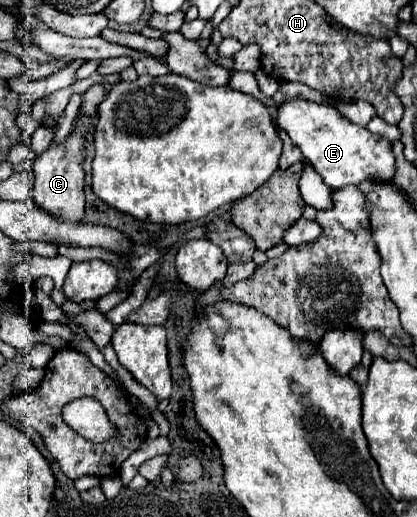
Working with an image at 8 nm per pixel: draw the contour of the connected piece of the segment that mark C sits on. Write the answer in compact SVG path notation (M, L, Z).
M96 83L92 85L84 95L82 95L82 107L80 107L80 117L74 121L70 135L58 143L52 141L50 147L40 153L34 159L34 173L36 173L36 183L34 183L34 191L30 201L34 201L38 207L42 207L44 211L60 217L60 219L68 219L68 221L80 221L84 217L84 159L86 159L86 133L94 133L96 127L96 111L98 105L104 101L104 97L108 95L108 83Z

